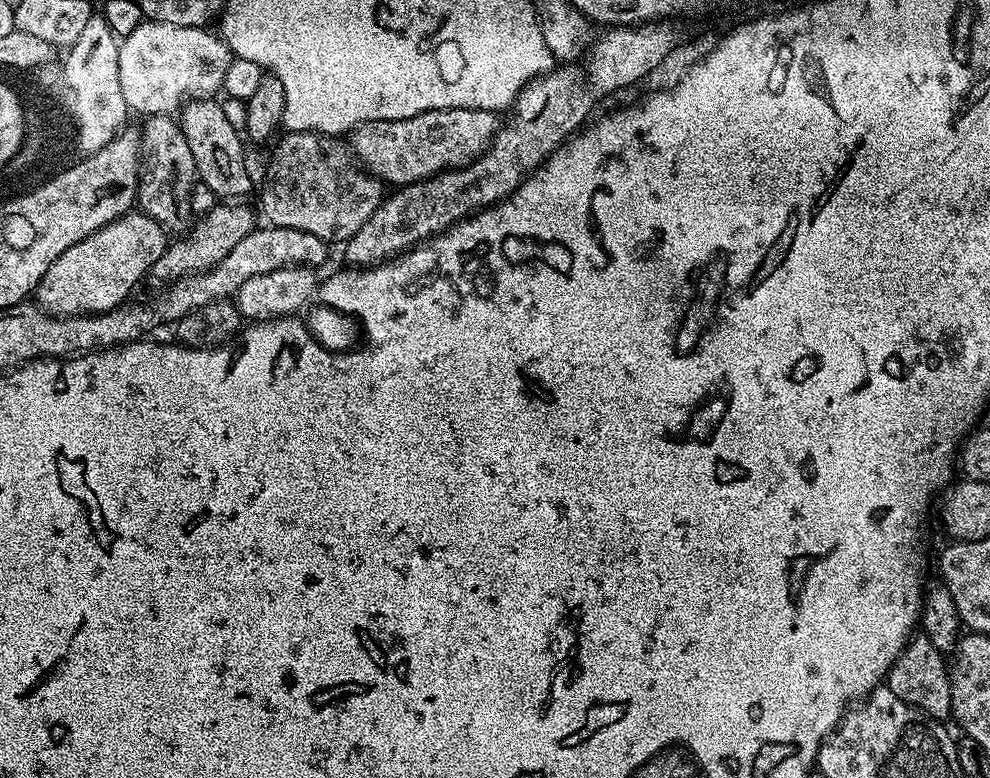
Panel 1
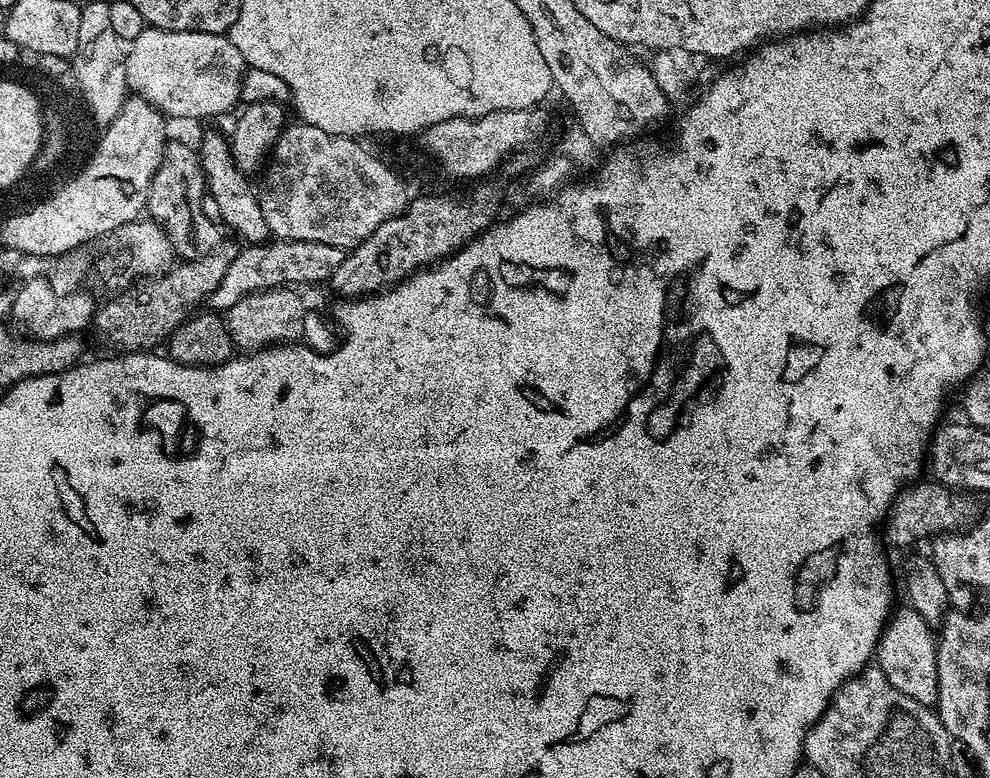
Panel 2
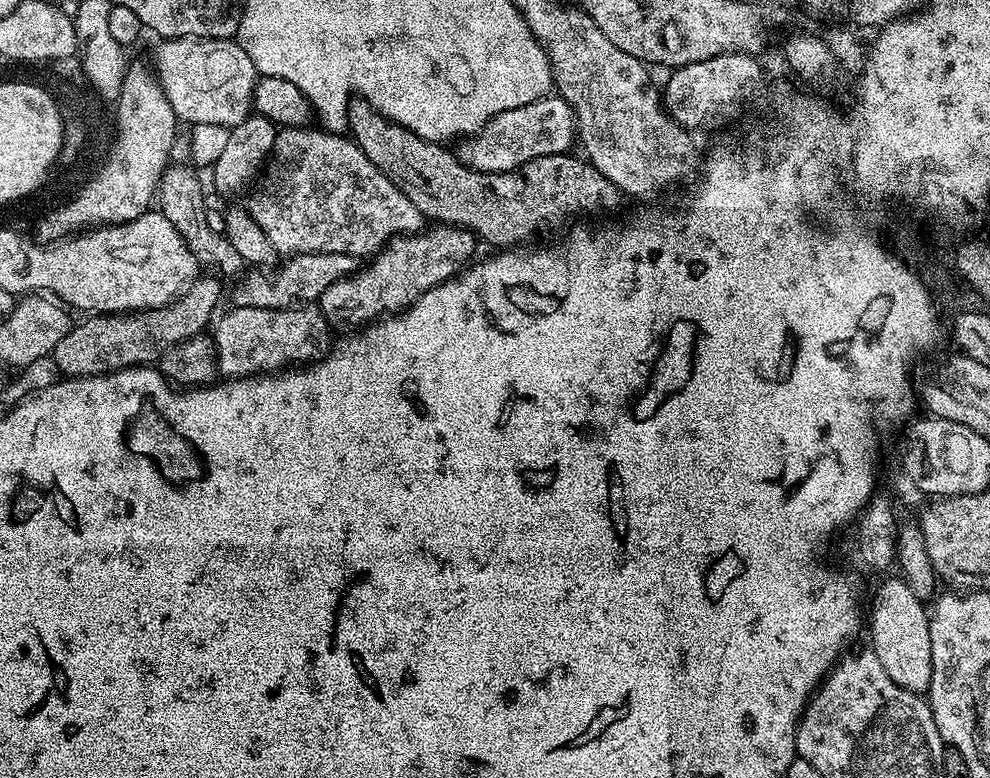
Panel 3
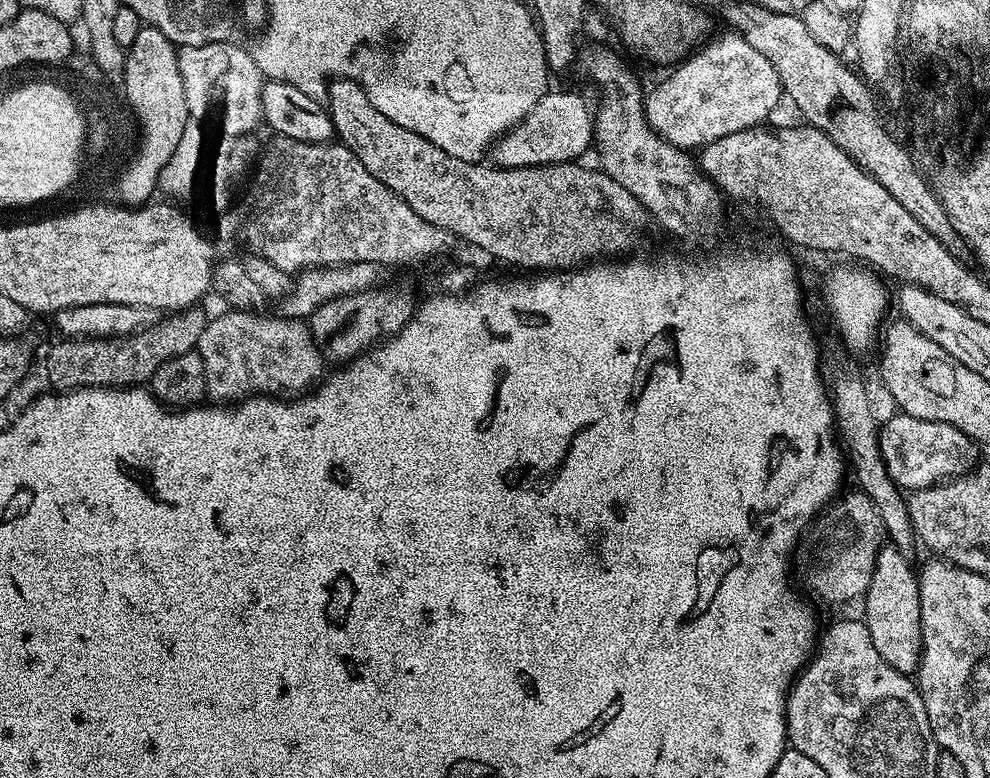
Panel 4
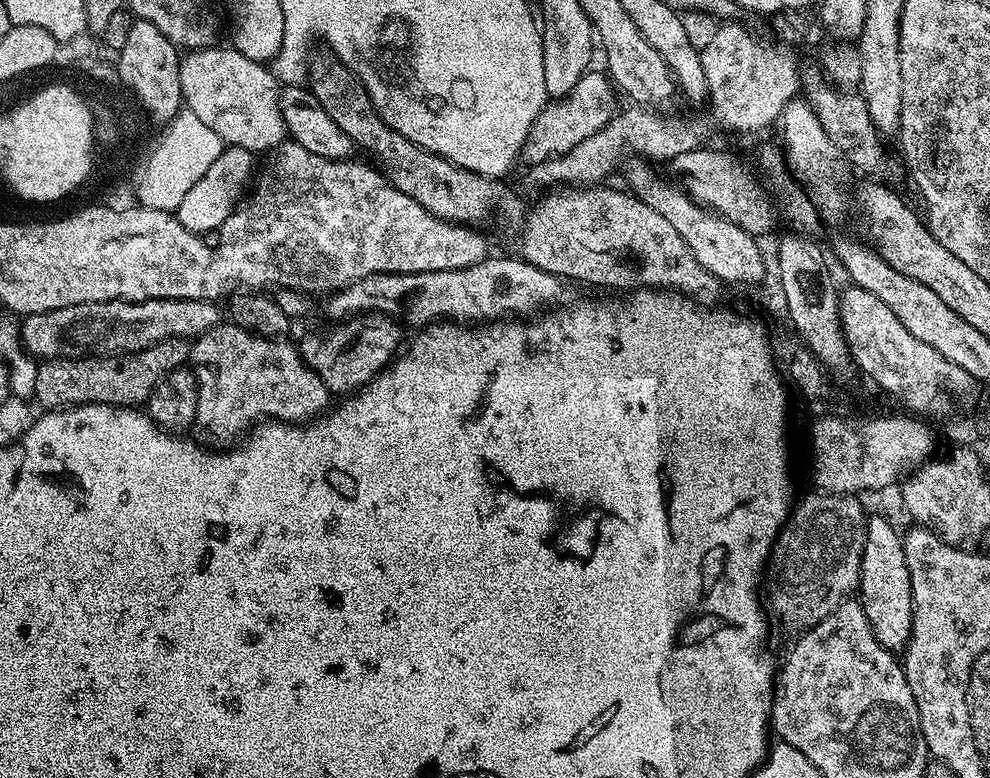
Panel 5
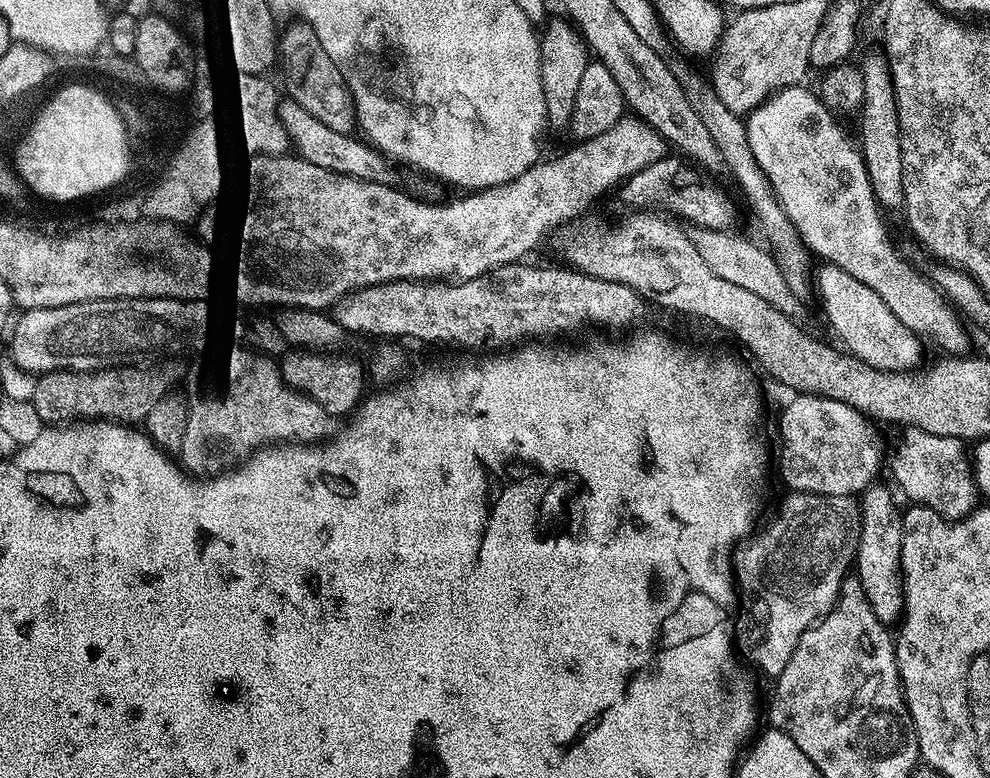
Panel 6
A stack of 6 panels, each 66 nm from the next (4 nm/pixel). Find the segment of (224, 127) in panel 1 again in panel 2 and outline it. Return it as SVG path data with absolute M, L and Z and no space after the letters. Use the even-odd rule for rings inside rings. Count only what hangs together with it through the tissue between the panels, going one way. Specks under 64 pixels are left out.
M208 132L201 138L200 144L200 148L198 147L200 168L203 170L207 193L218 205L221 223L238 232L247 245L267 243L271 232L266 226L253 187L249 186L245 173L233 162L229 141L216 132Z

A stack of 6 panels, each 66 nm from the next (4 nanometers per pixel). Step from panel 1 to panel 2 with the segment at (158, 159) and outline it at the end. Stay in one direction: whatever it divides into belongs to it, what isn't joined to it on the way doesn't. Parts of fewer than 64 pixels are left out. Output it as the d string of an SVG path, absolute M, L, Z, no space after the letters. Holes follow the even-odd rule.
M168 142L164 145L164 157L150 182L146 212L166 234L172 243L173 253L181 261L200 260L222 242L218 225L200 213L205 195L205 178L200 168L199 155L193 149L191 152L184 144Z

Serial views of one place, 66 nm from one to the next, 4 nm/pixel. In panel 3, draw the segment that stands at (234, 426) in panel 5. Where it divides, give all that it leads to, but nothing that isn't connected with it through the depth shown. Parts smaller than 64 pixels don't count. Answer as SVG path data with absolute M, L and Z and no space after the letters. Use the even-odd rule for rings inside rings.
M304 306L291 308L245 308L229 307L224 317L217 319L214 324L214 339L217 350L217 366L219 375L224 378L239 378L257 374L271 374L287 370L293 366L303 365L317 355L316 352L316 316L315 311L307 312Z

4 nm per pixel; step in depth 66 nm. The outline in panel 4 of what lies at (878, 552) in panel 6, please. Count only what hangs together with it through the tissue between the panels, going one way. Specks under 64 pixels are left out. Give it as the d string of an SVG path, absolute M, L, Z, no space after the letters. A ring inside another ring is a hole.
M885 546L876 555L874 574L870 578L870 586L862 597L864 613L862 619L870 630L870 642L874 642L874 650L894 666L894 670L905 674L915 673L920 666L920 652L922 650L922 610L920 609L920 581L917 569L912 568L913 561L903 556L897 548Z

